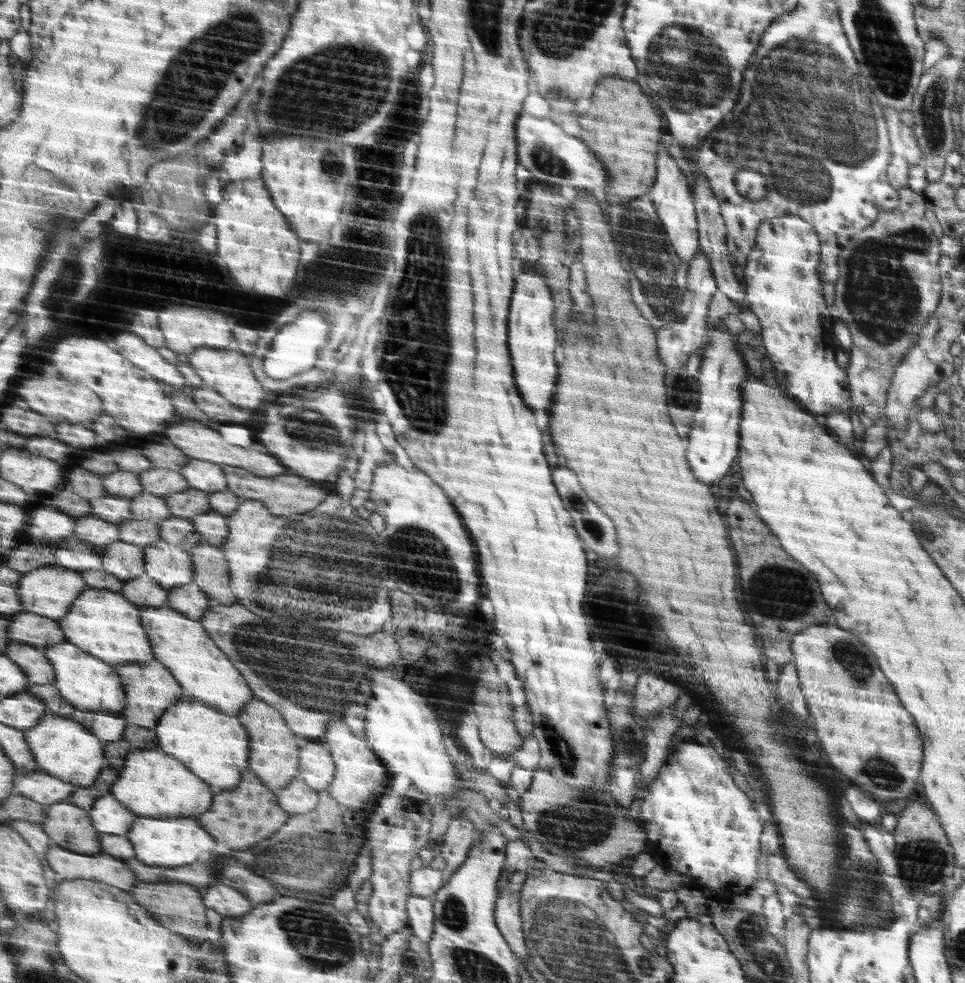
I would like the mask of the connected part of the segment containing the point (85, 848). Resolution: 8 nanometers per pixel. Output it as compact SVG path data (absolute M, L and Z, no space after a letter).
M69 801L51 805L50 818L43 823L54 844L89 855L104 853L103 833L96 828L91 810Z

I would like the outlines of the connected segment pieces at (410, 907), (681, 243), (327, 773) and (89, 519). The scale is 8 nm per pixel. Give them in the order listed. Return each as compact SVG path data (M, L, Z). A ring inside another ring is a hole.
M408 896L407 914L409 924L416 938L429 942L434 932L433 899L424 896Z
M664 148L664 152L660 152L660 162L656 165L659 167L659 177L656 180L656 186L650 192L655 211L661 218L676 254L684 262L692 262L701 249L698 245L699 230L696 230L695 204L692 204L692 198L688 194L688 186L686 186L686 180L684 180L680 166L676 164L676 160L672 158L671 153L666 152L666 148Z
M307 740L300 748L297 777L317 791L327 790L335 780L336 764L324 740Z
M94 514L79 518L76 536L83 542L104 548L122 541L122 528L121 524L114 524Z

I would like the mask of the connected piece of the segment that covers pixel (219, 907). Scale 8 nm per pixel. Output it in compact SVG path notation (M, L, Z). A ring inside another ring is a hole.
M226 883L211 885L205 890L204 897L208 909L214 909L225 917L244 916L254 907L244 893Z

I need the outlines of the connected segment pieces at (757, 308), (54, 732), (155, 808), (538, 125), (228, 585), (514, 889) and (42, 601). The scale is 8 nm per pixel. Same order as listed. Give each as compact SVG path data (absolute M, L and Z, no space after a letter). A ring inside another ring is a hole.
M784 215L764 222L756 238L756 248L743 270L747 303L760 320L763 343L779 387L814 415L824 417L842 412L852 418L847 369L836 363L838 342L833 334L836 317L828 306L824 281L818 273L823 250L819 234L803 217Z
M49 713L42 718L38 727L28 729L26 732L28 743L40 763L40 770L46 771L52 776L72 781L79 787L86 787L96 784L102 770L109 768L108 757L106 757L107 741L71 716L60 717Z
M163 748L132 752L111 794L128 805L138 816L170 819L206 814L212 808L216 796L214 788L204 778L196 776L184 761L168 754Z
M520 114L516 121L516 142L518 157L524 166L538 178L556 186L572 186L576 192L602 192L608 186L608 172L596 154L578 138L568 136L560 126L548 118L534 118L530 114Z
M212 543L194 548L194 582L201 586L217 604L237 604L237 593L233 590L230 561L224 548Z
M511 872L508 883L500 892L499 902L496 903L496 924L499 924L500 932L506 937L516 956L524 958L531 965L530 955L524 943L520 912L521 890L527 876L527 872Z
M50 565L34 570L34 572L24 573L20 586L21 601L25 604L26 611L58 620L67 618L75 608L77 601L93 588L84 579L82 571Z

